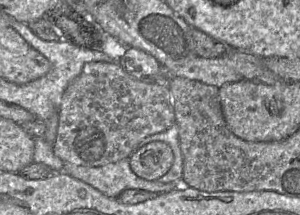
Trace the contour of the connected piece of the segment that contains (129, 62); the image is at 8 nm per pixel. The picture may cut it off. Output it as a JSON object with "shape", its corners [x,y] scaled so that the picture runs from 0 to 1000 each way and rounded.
{"shape":[[[440,219],[423,228],[393,288],[433,353],[477,381],[517,381],[550,340],[507,256]]]}

